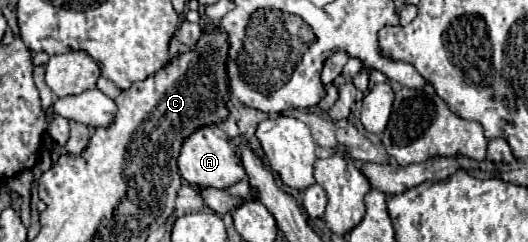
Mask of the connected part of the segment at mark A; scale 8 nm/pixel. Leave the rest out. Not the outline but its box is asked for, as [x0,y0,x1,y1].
[178,126,246,190]

